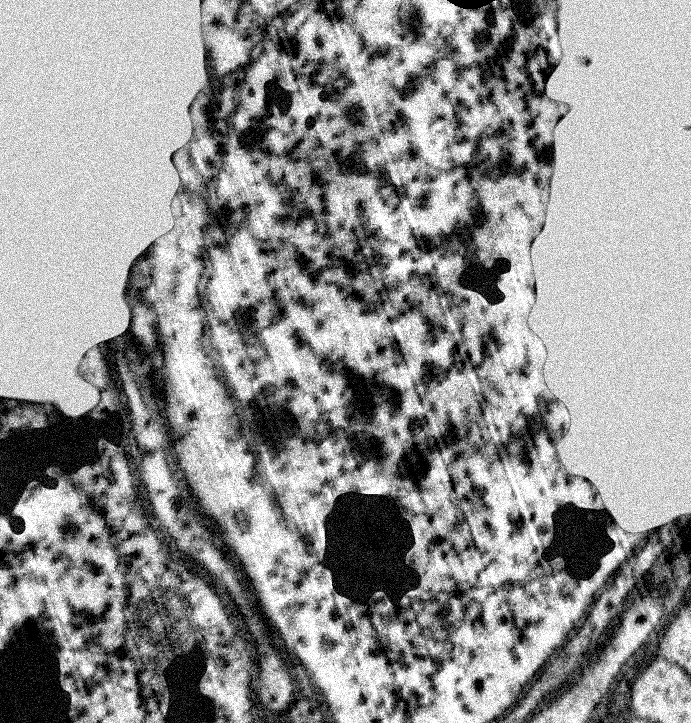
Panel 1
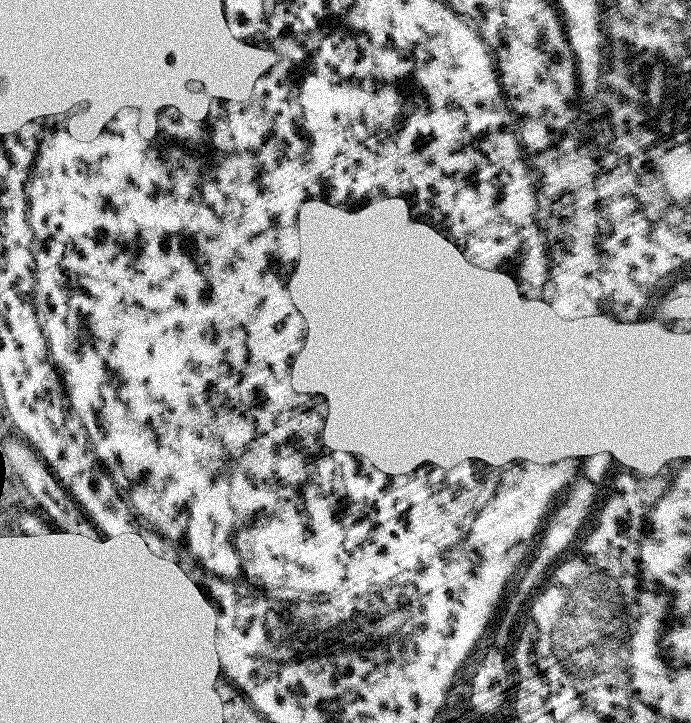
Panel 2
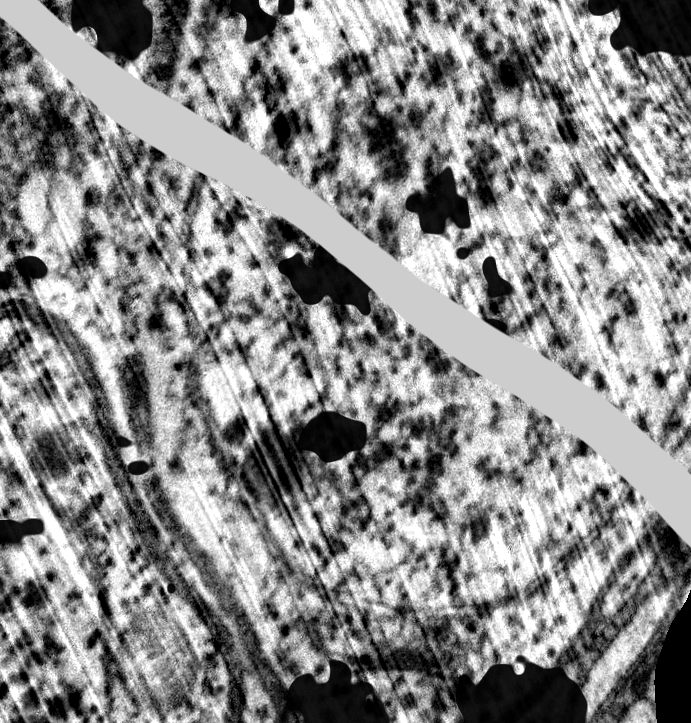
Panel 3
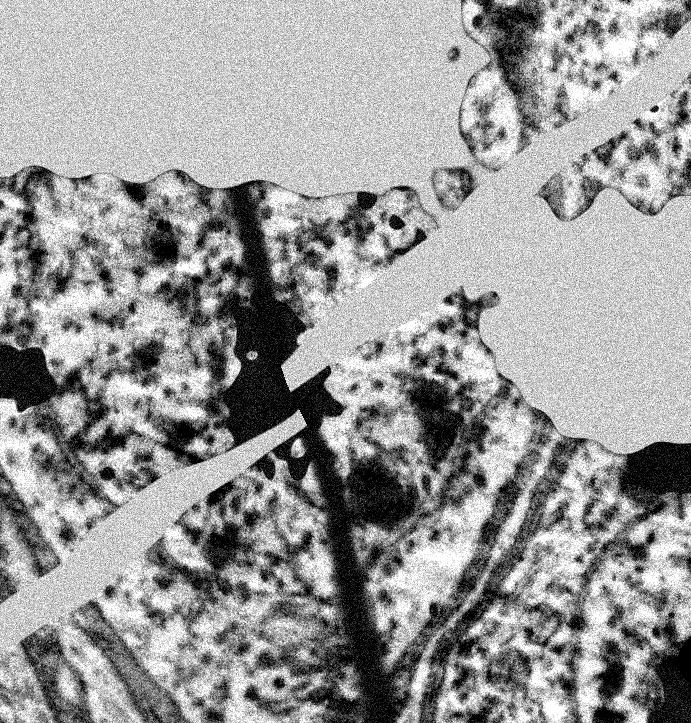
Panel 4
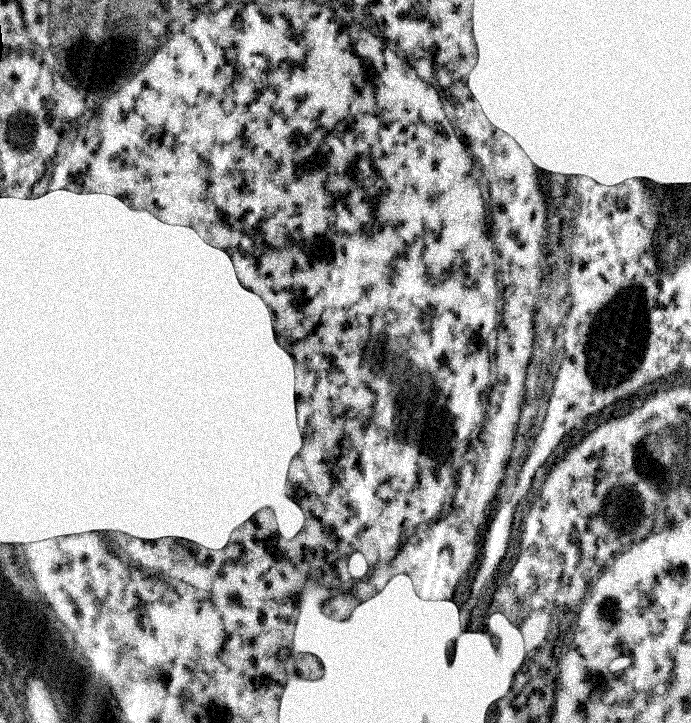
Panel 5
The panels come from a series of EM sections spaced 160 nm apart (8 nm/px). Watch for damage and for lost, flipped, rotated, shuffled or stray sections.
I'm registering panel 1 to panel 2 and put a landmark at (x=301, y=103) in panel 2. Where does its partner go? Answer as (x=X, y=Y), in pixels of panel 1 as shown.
(x=438, y=103)

